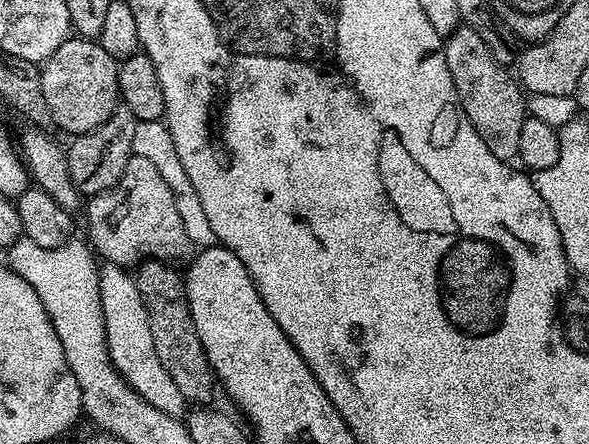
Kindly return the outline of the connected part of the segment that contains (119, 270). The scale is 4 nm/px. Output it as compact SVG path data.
M102 264L99 269L99 291L109 362L144 401L151 403L151 407L172 417L184 418L187 413L187 402L183 399L183 395L179 395L179 387L171 383L167 371L163 371L159 355L155 355L155 343L151 339L151 323L147 323L147 307L143 307L136 276L128 268Z

